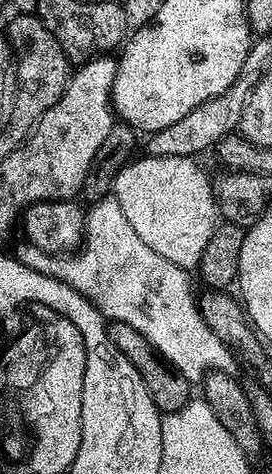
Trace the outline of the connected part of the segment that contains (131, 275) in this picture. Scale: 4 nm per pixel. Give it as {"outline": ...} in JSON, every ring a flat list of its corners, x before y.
{"outline":[[115,196,103,197,87,210,86,238,79,255,53,255,27,243,21,245,20,253,18,252,21,263,78,291,108,321,130,323,134,331,142,331,142,335,146,335,146,339,155,347,156,352,188,382,203,382,209,371,224,371,229,368,228,364,231,363,233,354,229,346,225,345,222,339,218,339,214,331,210,331,206,319,202,319,197,294,195,292,192,294,192,281,188,278,191,277,189,270,170,263,170,259,162,259,158,251,153,251,135,233,134,227,130,227,130,222,126,220,126,214]]}

